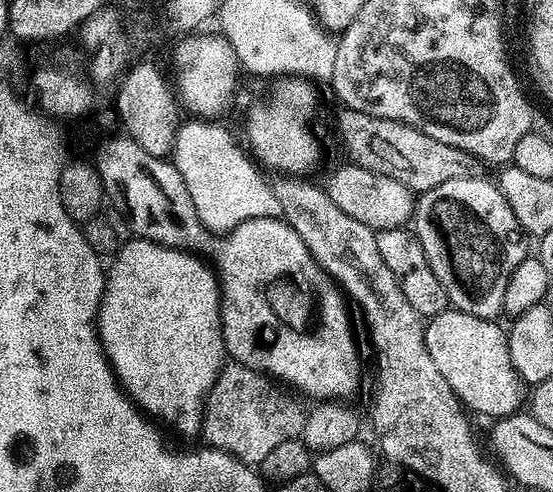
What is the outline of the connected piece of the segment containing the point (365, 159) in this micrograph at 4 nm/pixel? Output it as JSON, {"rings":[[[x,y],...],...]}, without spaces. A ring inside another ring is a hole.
{"rings":[[[340,106],[337,109],[336,136],[348,155],[345,157],[351,163],[362,166],[362,170],[395,178],[414,194],[429,192],[434,186],[442,186],[442,182],[471,176],[477,171],[475,157],[430,138],[430,134],[422,134],[422,130],[414,126],[386,118],[374,118],[353,108]]]}

